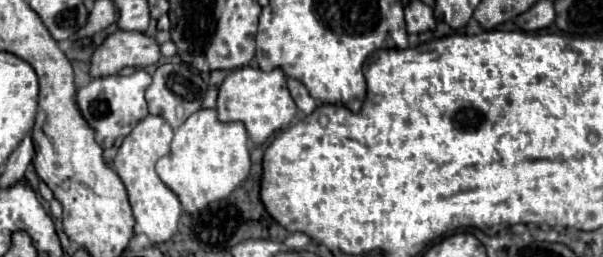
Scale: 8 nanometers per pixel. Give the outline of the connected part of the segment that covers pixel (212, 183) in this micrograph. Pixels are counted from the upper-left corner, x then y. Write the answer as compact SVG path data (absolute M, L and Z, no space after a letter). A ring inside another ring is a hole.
M199 110L175 130L171 152L157 162L157 174L179 198L183 210L197 214L203 206L227 198L227 194L247 178L249 166L245 126L241 122L223 124L217 120L215 110Z

